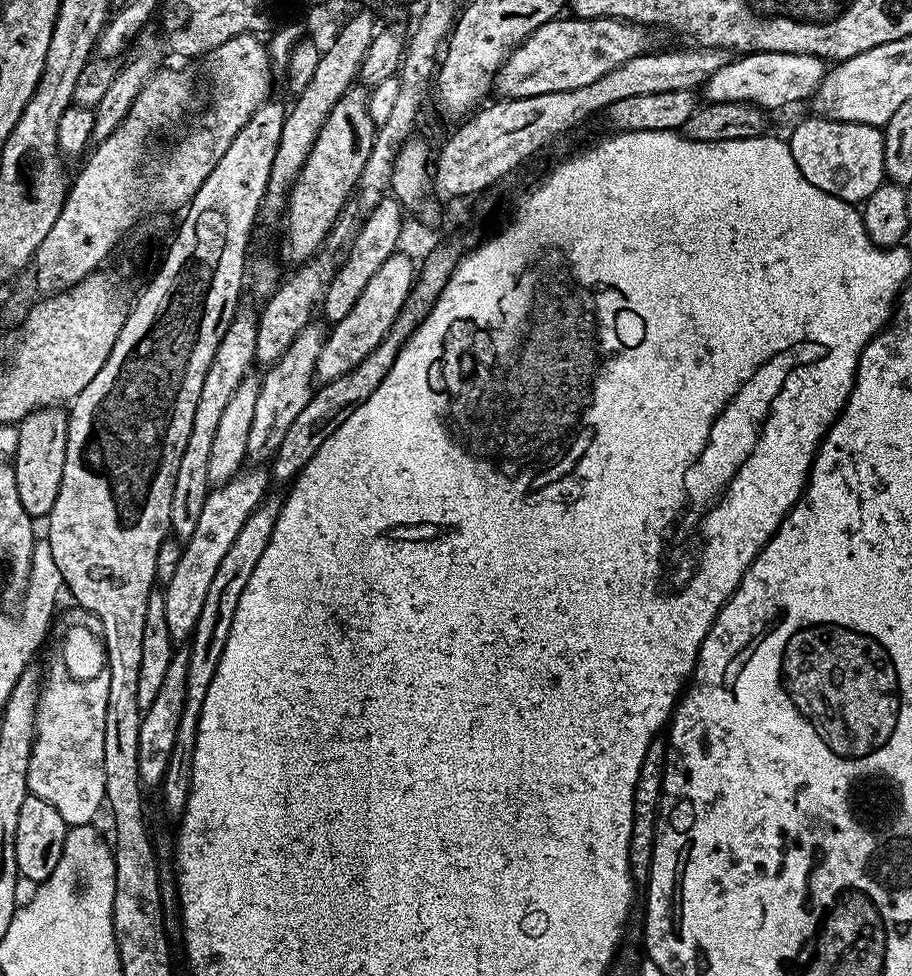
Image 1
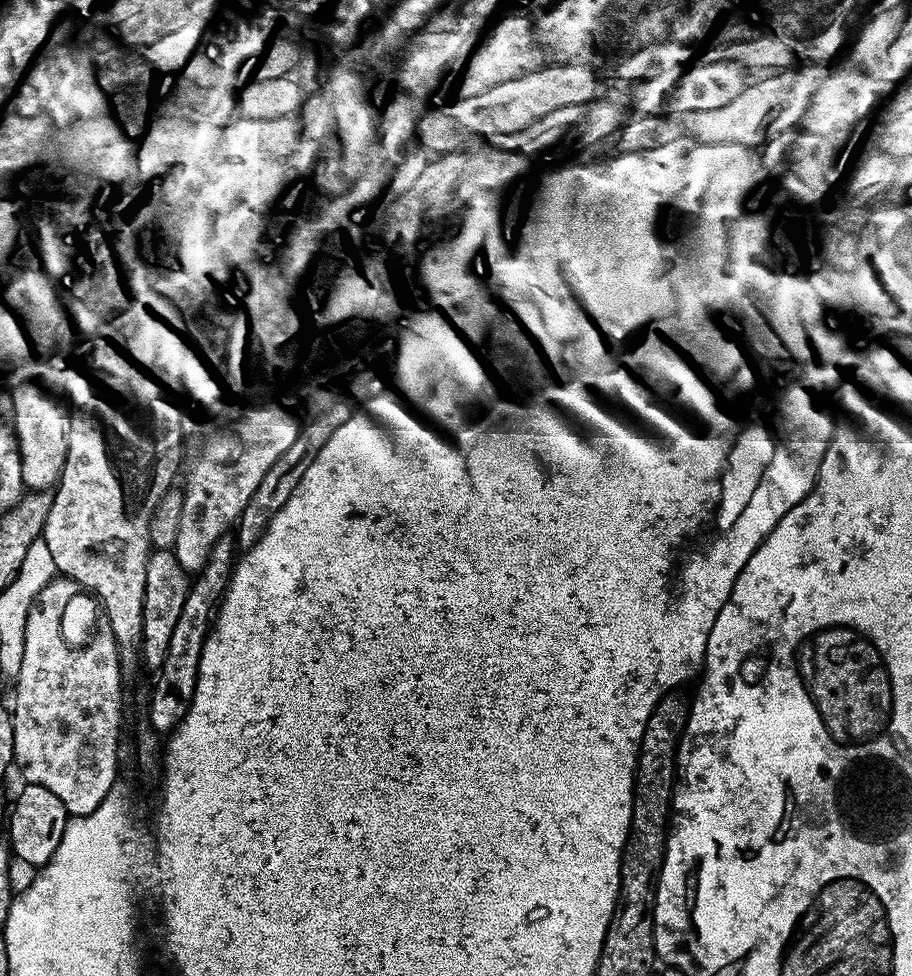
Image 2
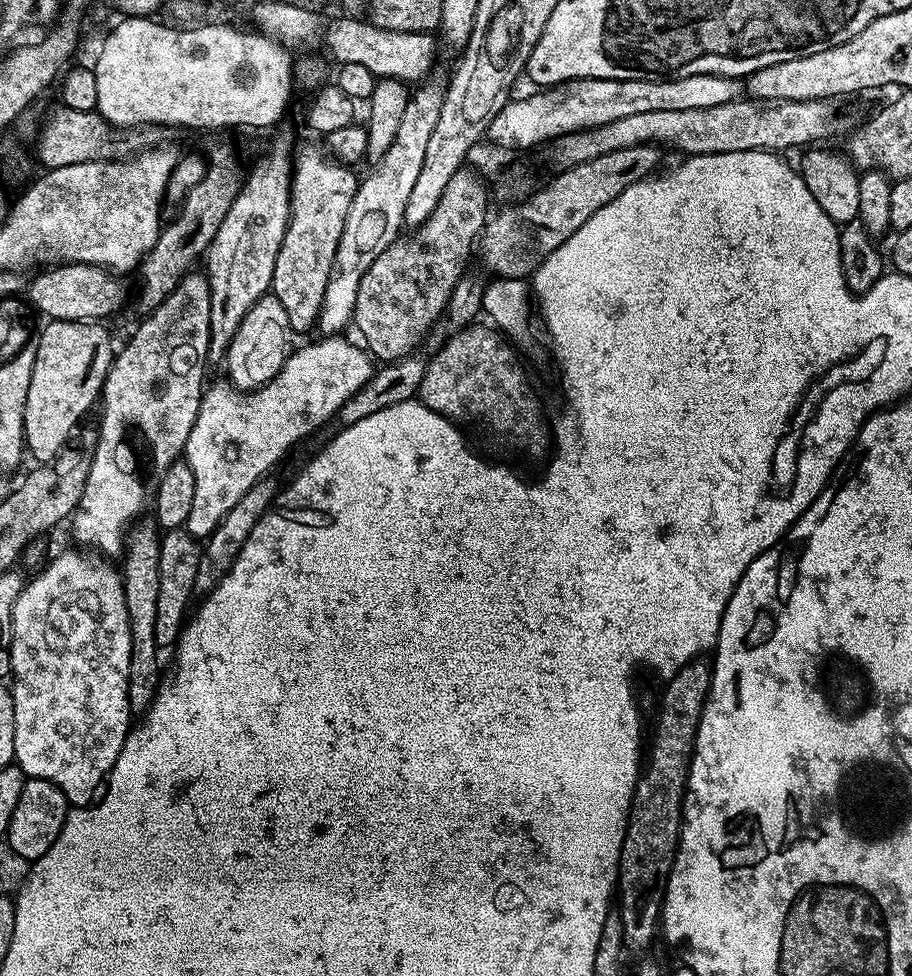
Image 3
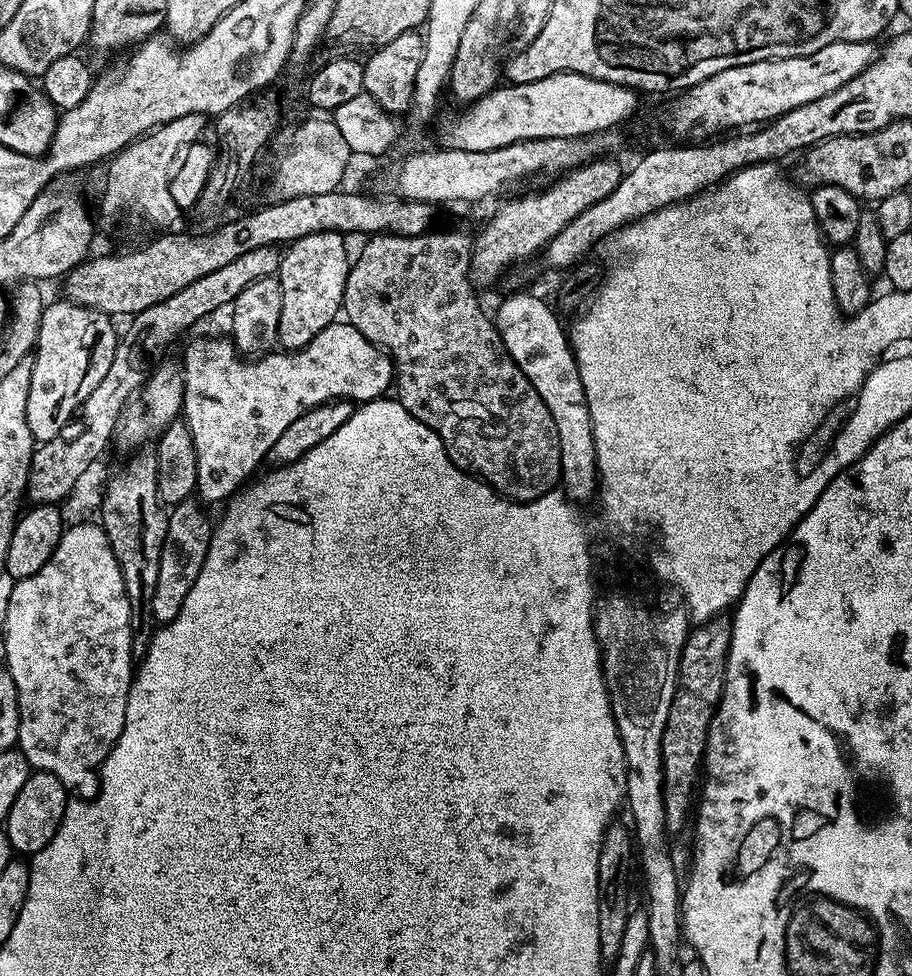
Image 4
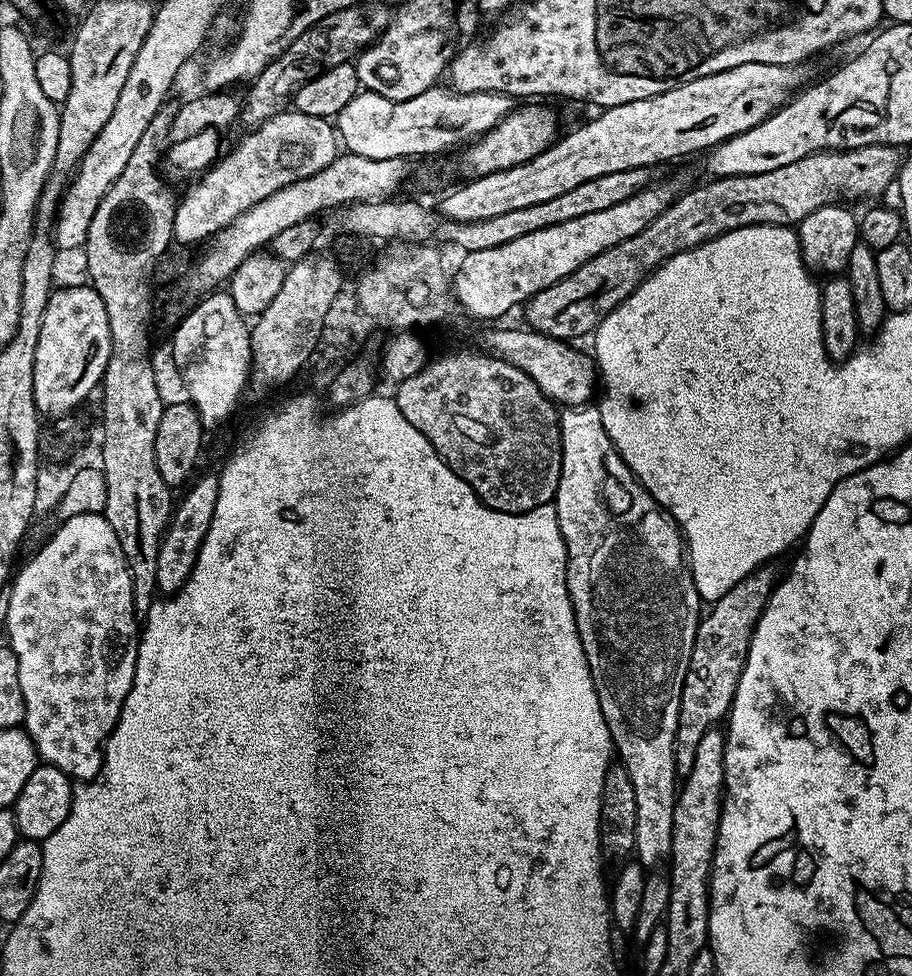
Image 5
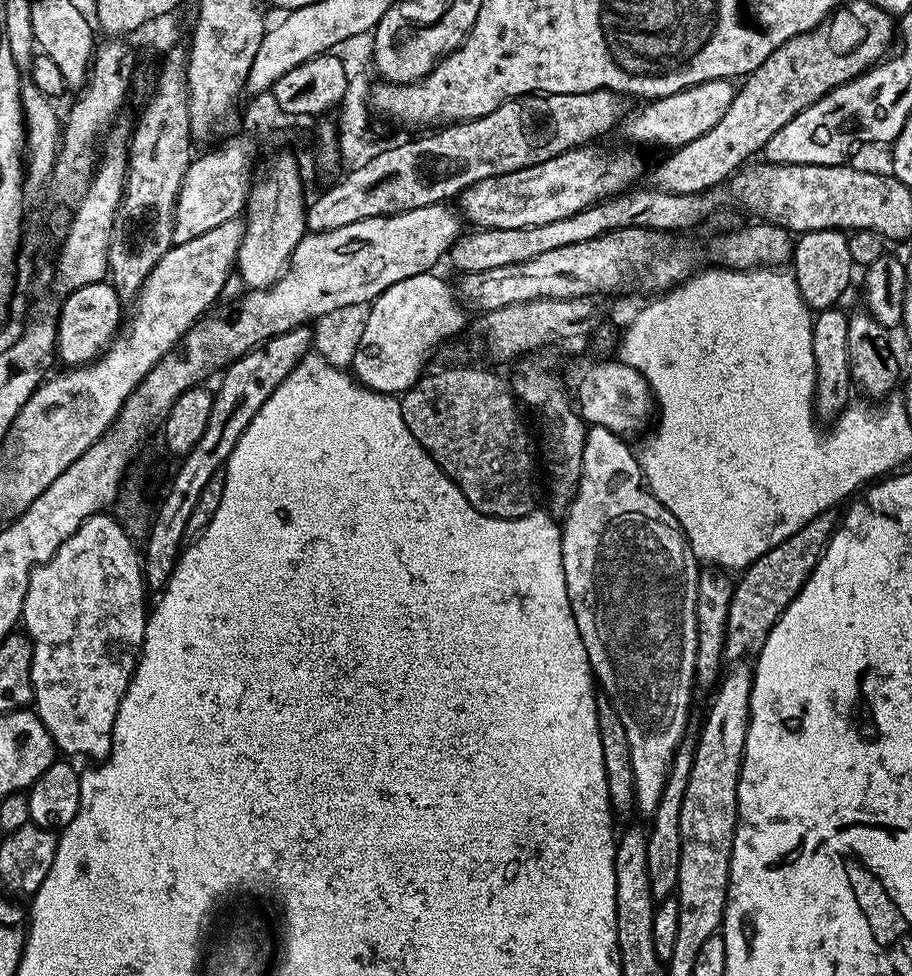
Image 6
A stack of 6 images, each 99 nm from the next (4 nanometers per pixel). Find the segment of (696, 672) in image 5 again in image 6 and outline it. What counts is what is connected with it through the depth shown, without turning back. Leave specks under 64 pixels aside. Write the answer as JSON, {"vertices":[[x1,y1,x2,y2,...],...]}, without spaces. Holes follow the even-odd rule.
{"vertices":[[826,511,815,516,813,520,806,522,806,526,802,526,802,530,790,534,786,542,774,546,739,573,740,581,737,579,732,589,724,635,724,655,729,661,739,661,752,647,753,651,763,642,786,606,790,606,792,599,800,593,834,531,832,515,831,511]]}

